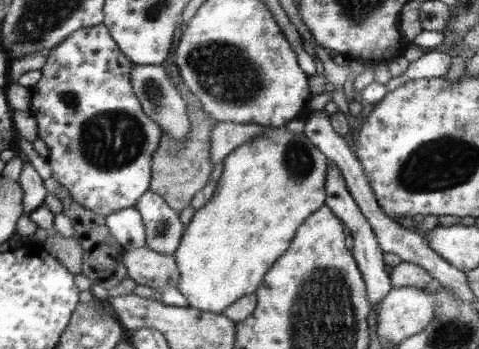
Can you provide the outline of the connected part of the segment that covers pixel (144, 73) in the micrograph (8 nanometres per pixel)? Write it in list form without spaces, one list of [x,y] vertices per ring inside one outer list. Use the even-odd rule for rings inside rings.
[[[134,64],[131,79],[135,95],[142,103],[143,112],[173,140],[185,142],[189,138],[189,132],[191,132],[191,123],[189,123],[189,117],[187,117],[187,103],[170,79],[166,69],[161,65],[139,66]]]

